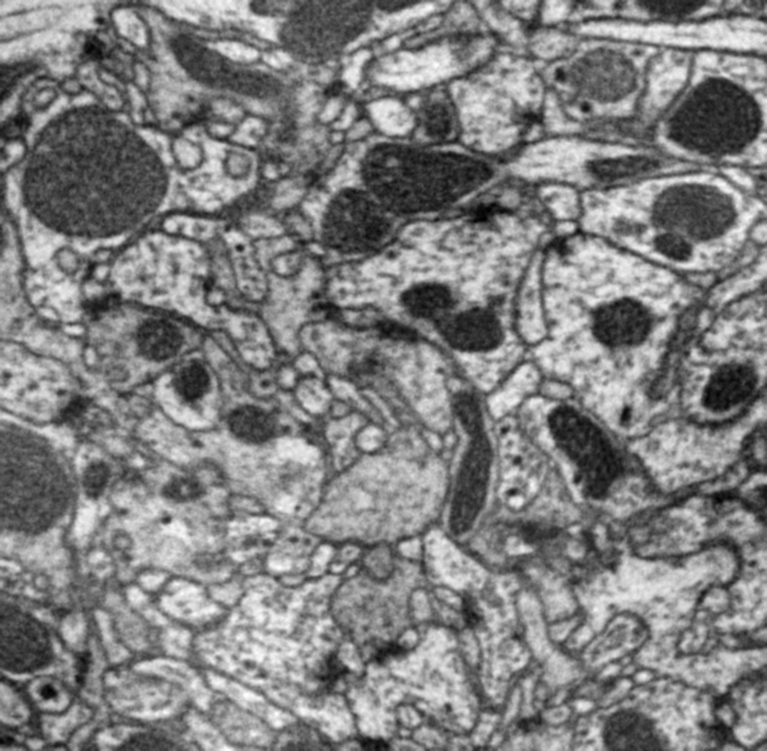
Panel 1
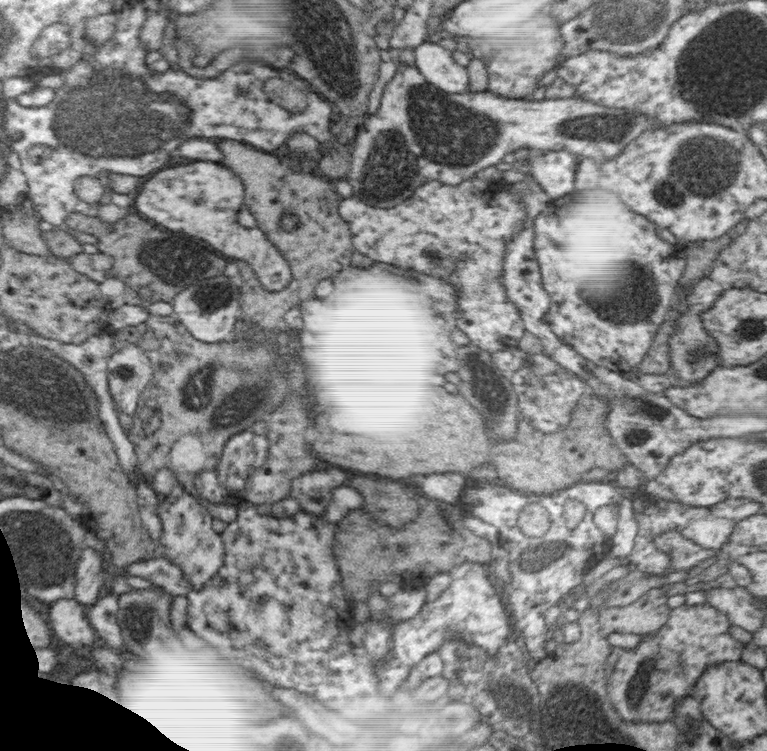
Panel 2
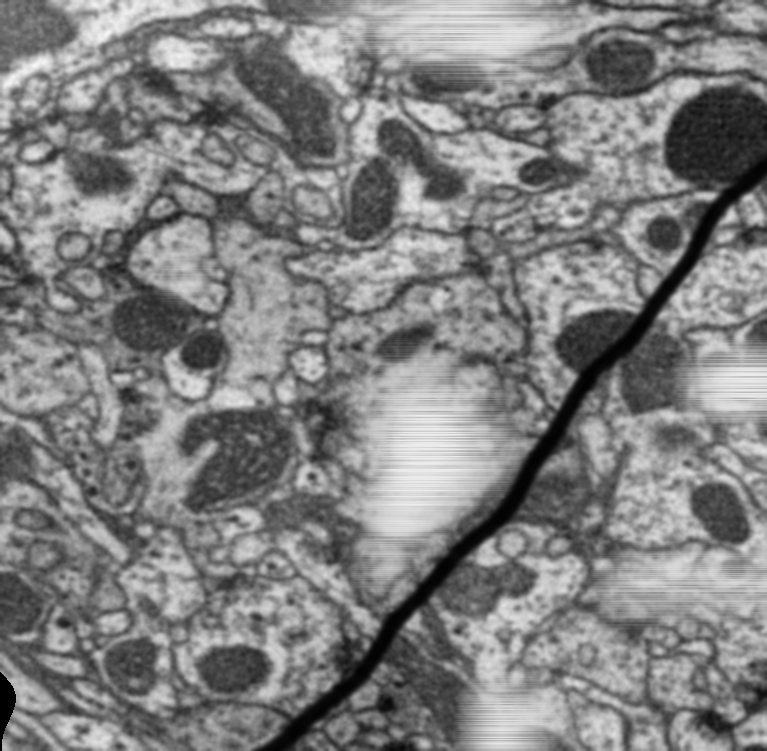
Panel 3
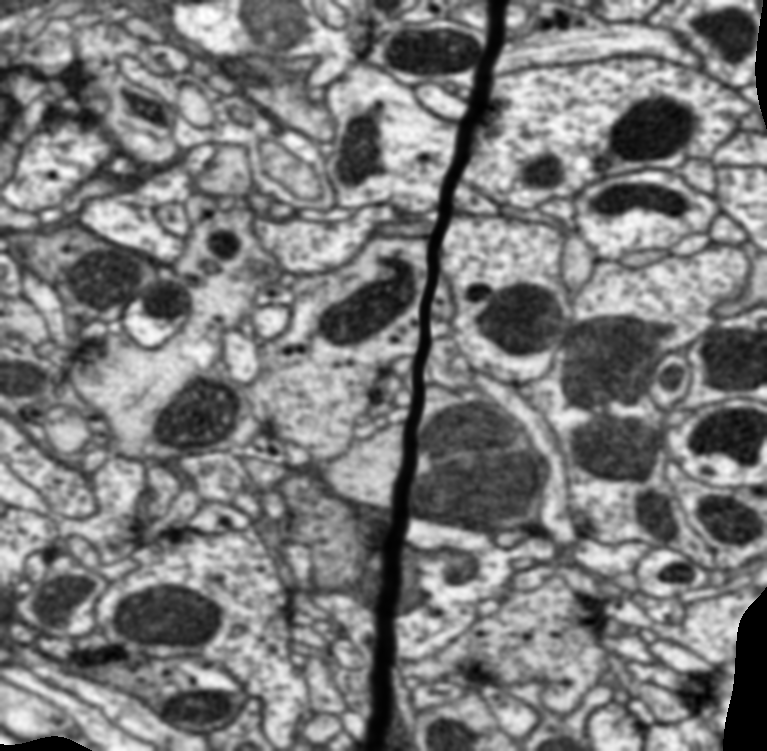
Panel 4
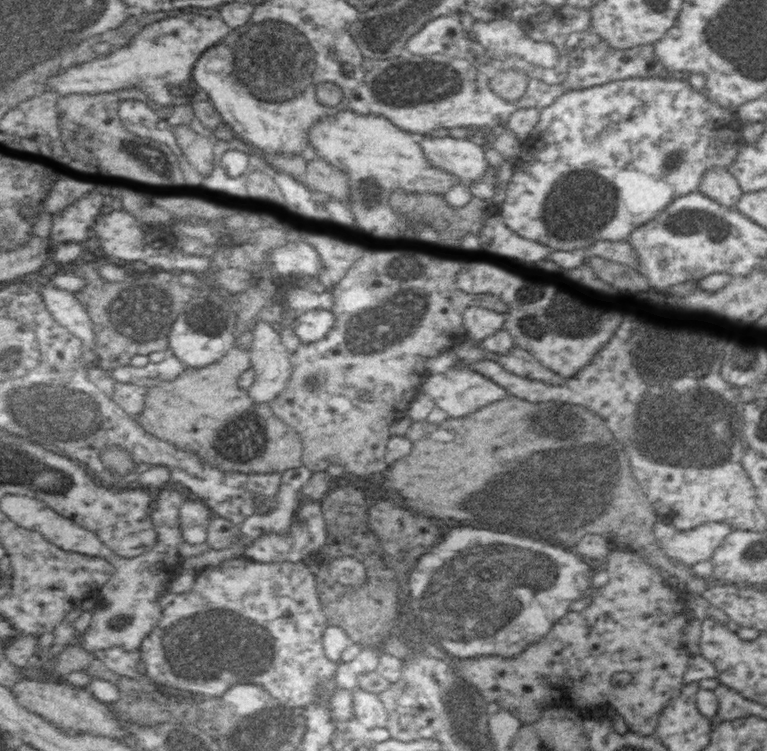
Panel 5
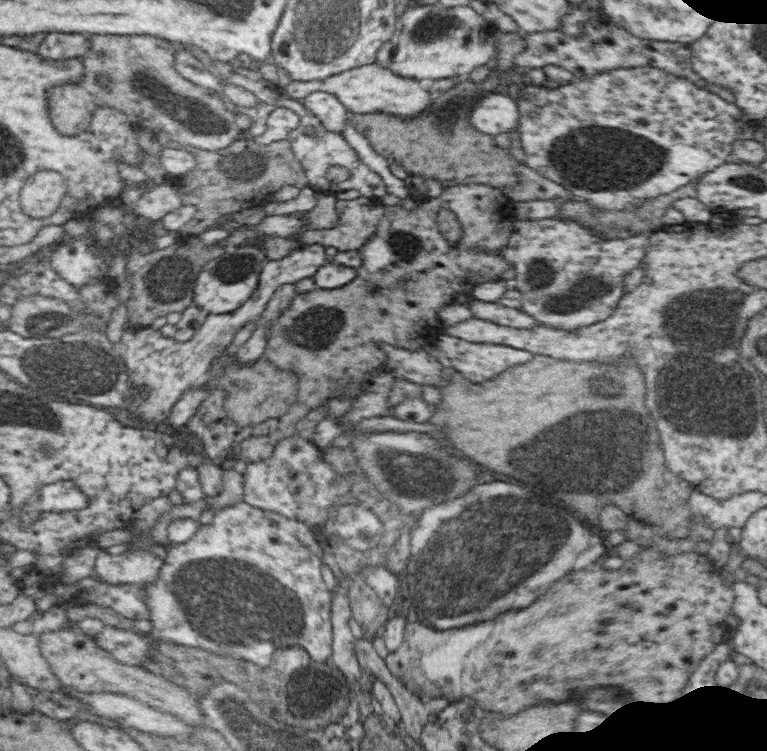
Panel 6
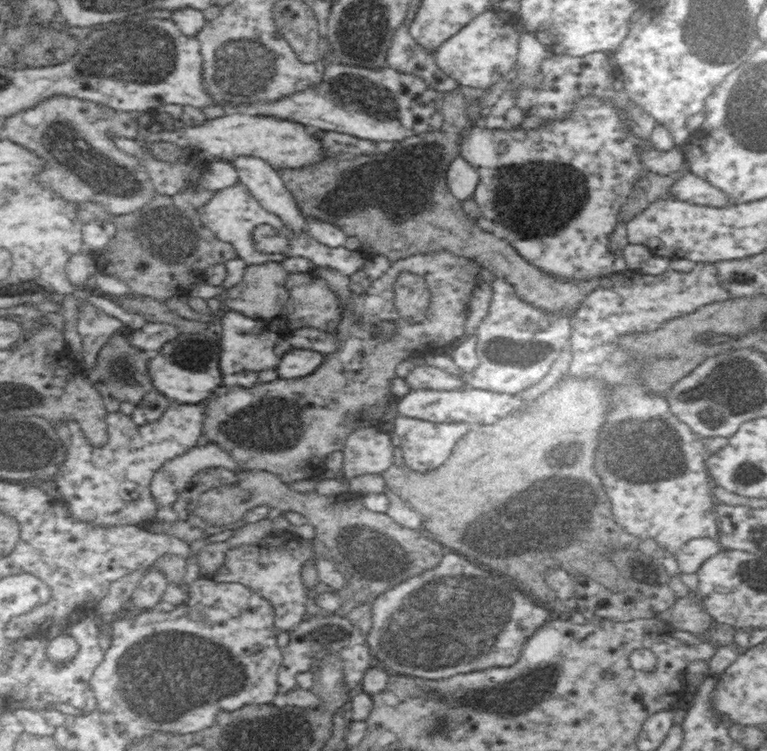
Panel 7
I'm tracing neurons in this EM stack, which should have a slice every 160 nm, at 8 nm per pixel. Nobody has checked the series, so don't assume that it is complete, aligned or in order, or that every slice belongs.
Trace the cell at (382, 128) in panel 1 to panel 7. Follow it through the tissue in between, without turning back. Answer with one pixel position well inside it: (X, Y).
(463, 178)

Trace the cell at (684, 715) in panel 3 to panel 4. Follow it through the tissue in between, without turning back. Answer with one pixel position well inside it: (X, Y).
(617, 738)

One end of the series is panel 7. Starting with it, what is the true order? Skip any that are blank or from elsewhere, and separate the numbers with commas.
7, 6, 5, 4, 3, 2, 1

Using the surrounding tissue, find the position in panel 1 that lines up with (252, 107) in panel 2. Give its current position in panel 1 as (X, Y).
(206, 177)

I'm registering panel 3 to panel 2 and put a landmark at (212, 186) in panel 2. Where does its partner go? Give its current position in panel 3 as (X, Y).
(192, 244)

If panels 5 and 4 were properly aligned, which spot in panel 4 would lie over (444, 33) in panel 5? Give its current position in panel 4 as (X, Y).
(452, 2)

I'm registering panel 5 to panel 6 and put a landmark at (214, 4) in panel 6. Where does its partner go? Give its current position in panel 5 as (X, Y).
(152, 44)

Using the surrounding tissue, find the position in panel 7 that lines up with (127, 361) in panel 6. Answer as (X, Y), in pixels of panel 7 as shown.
(81, 443)

